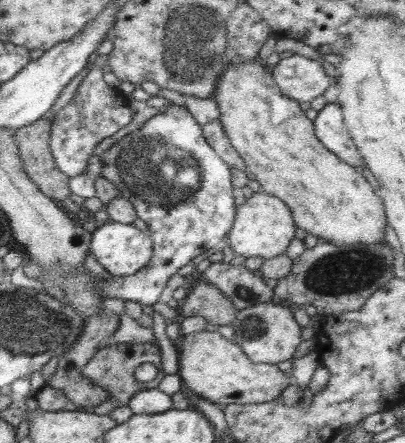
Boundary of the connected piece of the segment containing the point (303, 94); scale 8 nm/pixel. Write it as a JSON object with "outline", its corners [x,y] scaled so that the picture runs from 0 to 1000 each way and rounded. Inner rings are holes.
{"outline":[[[731,120],[691,133],[667,163],[696,212],[738,233],[798,217],[817,192],[815,174],[788,138]]]}

